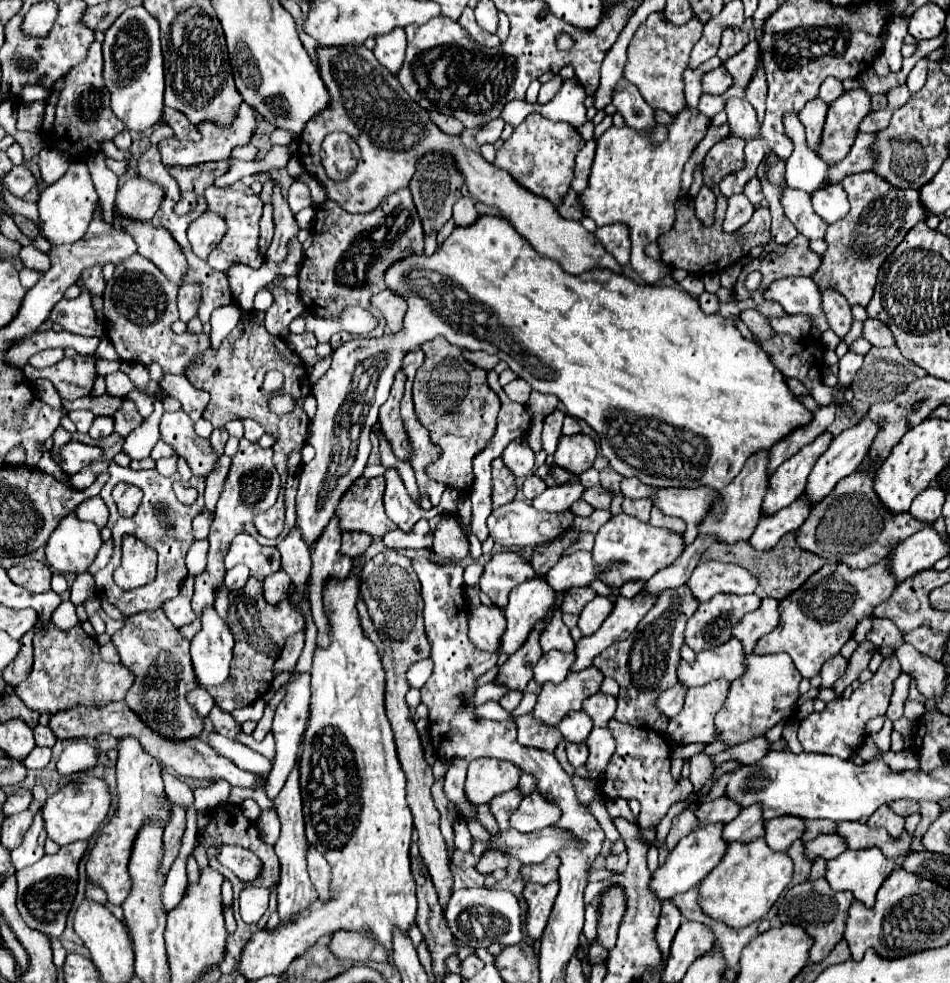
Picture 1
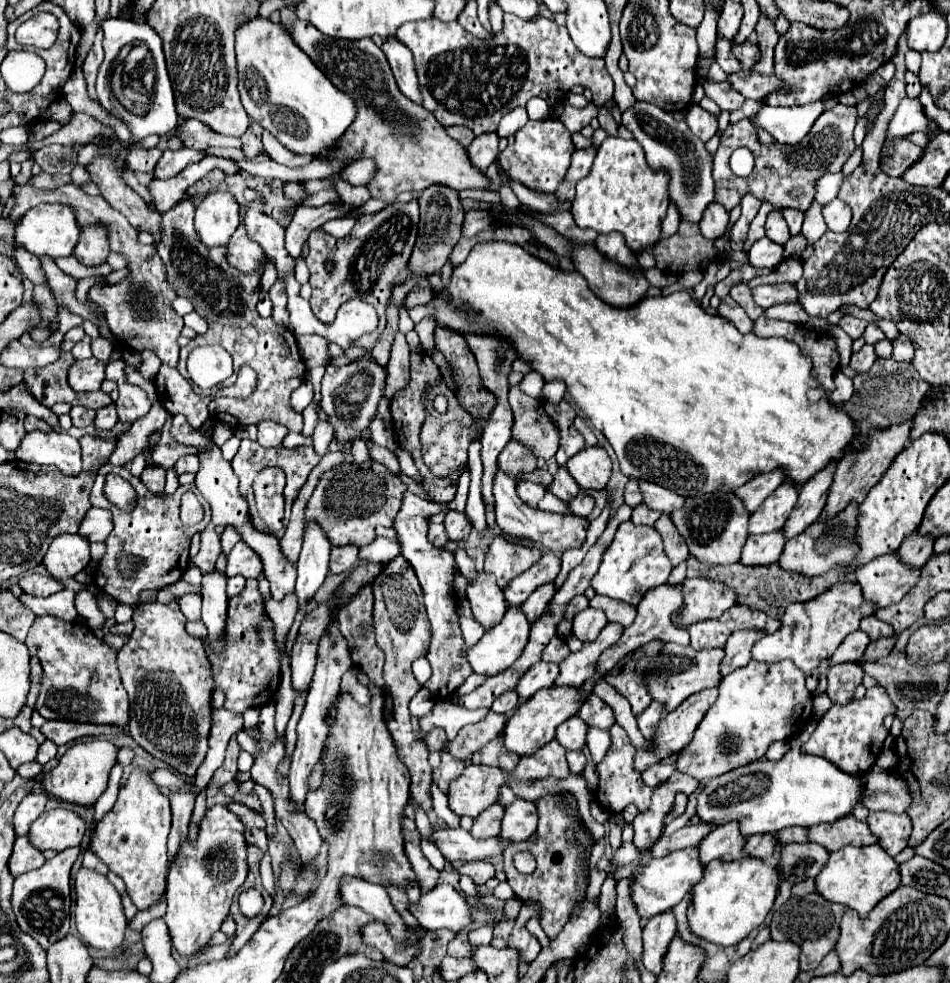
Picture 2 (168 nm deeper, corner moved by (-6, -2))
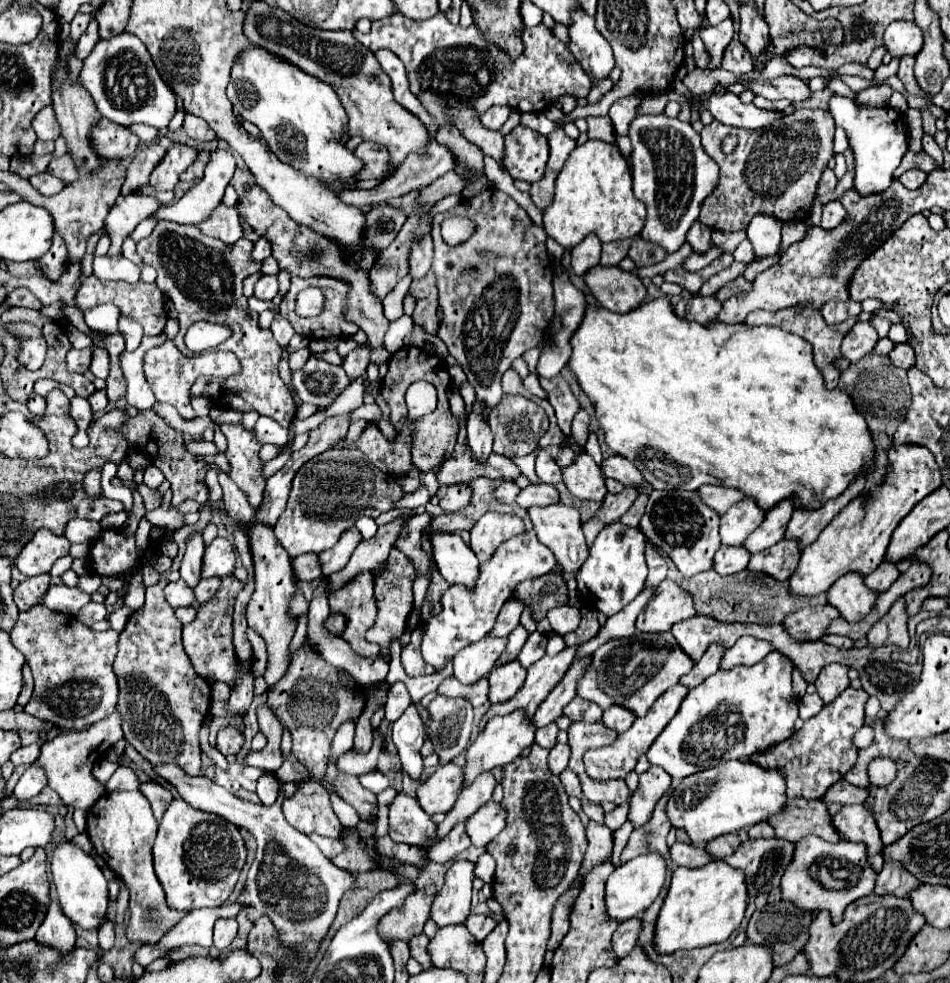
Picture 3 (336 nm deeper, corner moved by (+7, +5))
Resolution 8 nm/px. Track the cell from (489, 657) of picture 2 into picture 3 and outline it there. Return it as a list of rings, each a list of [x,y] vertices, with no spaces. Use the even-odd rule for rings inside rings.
[[[492,635],[470,643],[462,651],[458,651],[458,655],[454,655],[454,677],[464,685],[472,685],[478,679],[486,677],[506,649],[506,643],[508,637],[494,639]]]

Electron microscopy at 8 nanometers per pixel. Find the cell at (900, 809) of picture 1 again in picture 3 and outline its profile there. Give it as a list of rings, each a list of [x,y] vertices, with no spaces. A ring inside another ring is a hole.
[[[840,779],[838,783],[834,783],[834,787],[830,787],[824,795],[826,803],[842,803],[842,805],[850,805],[850,803],[864,803],[868,799],[870,791],[866,787],[856,787],[852,783],[846,783],[844,779]]]

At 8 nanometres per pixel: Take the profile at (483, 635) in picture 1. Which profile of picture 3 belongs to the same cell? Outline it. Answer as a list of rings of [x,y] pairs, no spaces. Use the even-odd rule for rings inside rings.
[[[438,533],[432,535],[432,547],[440,575],[450,585],[464,585],[466,589],[474,589],[480,565],[478,557],[462,541],[462,537],[456,533]]]

